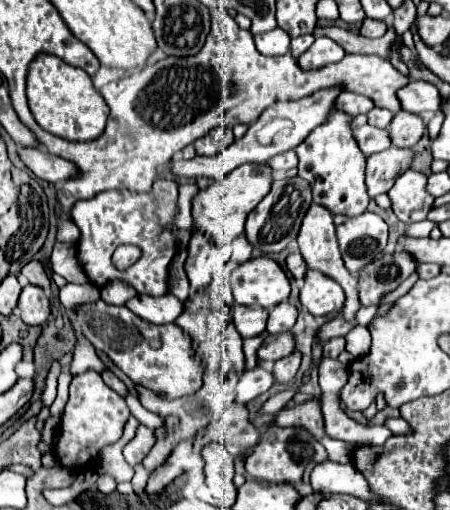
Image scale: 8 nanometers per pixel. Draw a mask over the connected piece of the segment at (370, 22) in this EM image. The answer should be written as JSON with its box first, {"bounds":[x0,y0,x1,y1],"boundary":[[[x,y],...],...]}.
{"bounds":[361,19,387,37],"boundary":[[[365,19],[361,25],[361,35],[365,37],[383,37],[387,31],[387,23],[385,21],[377,21],[377,19]]]}

